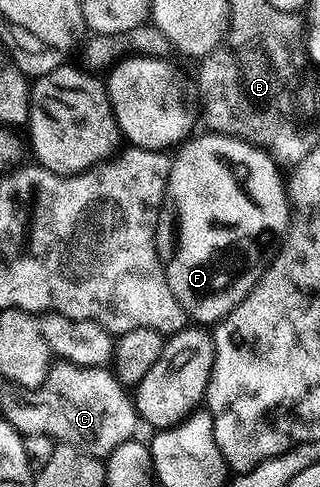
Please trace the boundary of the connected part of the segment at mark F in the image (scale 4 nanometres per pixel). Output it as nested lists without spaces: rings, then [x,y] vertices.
[[[206,135],[188,139],[171,161],[166,199],[170,207],[171,204],[175,207],[179,237],[175,240],[175,252],[168,256],[166,253],[165,271],[169,290],[173,290],[188,317],[200,325],[214,326],[248,296],[253,286],[257,286],[279,253],[279,245],[291,226],[291,206],[284,177],[279,177],[280,165],[268,152],[232,136]]]

